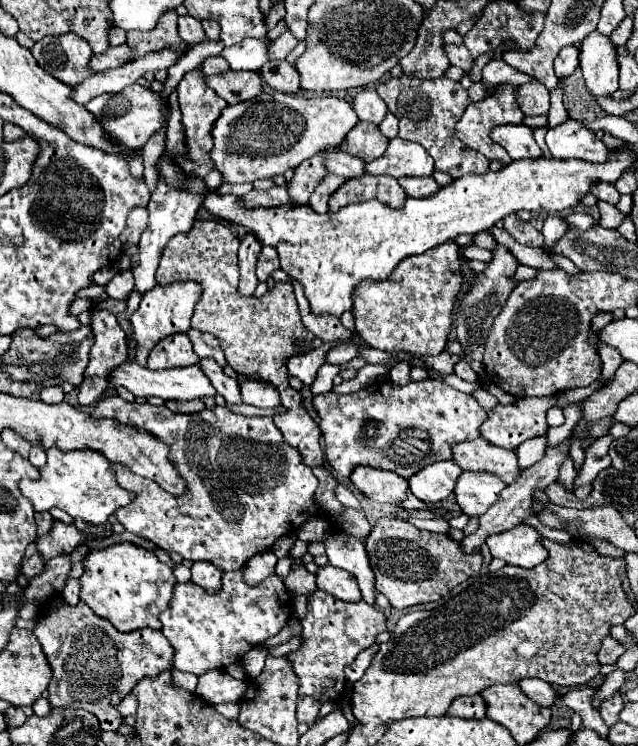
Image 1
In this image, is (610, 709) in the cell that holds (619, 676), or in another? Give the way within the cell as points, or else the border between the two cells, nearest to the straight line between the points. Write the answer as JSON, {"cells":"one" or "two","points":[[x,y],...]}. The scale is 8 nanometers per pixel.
{"cells":"two","points":[[599,711],[601,705],[603,704],[603,701],[606,701],[607,699],[614,697],[615,693],[620,692]]}

